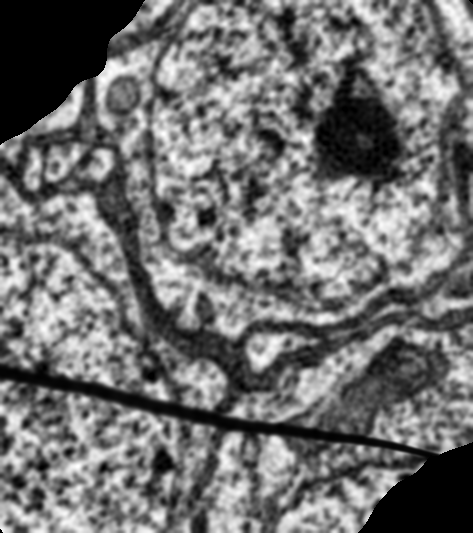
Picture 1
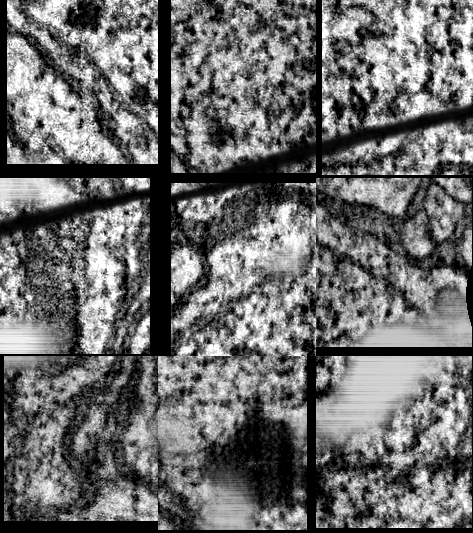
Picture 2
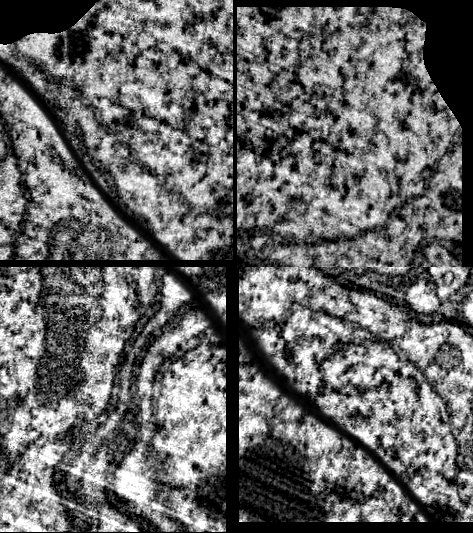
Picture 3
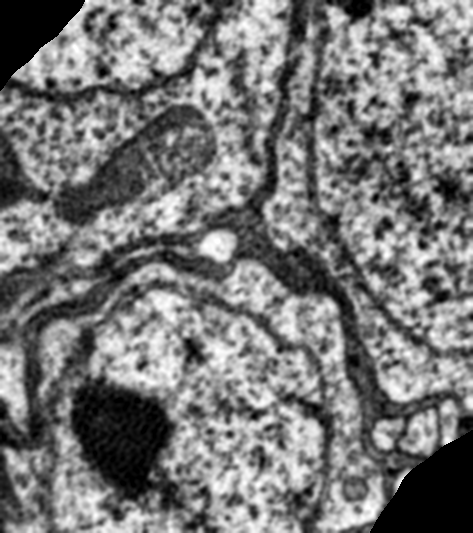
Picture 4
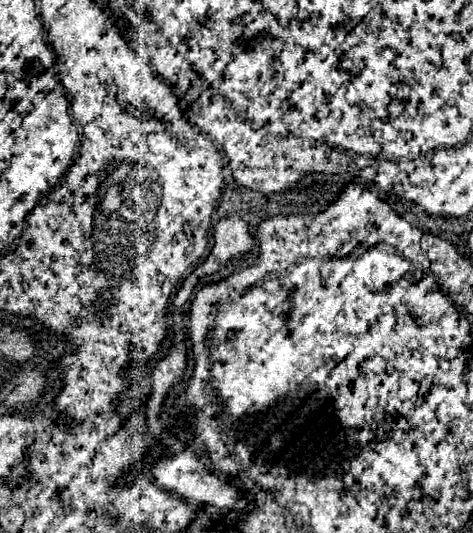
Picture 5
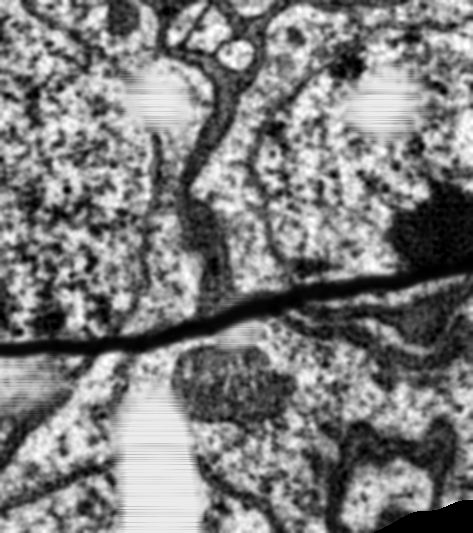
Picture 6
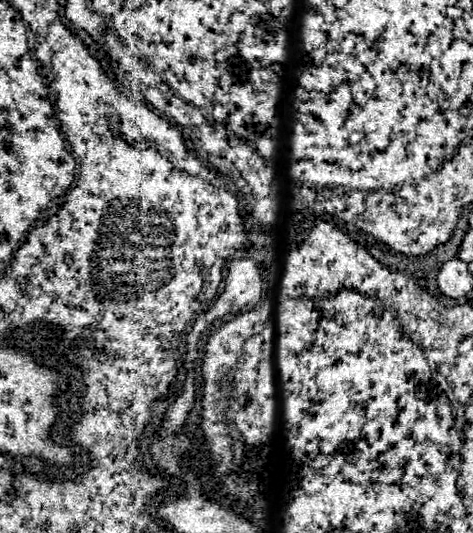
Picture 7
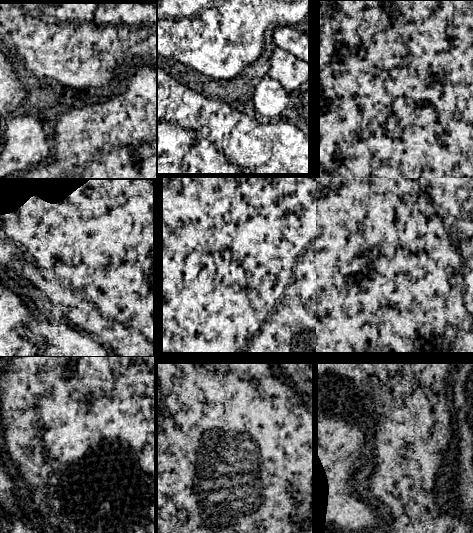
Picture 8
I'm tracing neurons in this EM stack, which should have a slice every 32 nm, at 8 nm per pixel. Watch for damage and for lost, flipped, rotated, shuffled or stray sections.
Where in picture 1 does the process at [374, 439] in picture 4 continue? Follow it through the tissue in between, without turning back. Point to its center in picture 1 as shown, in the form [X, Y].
[98, 167]

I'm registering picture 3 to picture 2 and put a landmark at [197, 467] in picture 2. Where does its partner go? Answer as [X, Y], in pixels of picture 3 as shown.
[195, 496]

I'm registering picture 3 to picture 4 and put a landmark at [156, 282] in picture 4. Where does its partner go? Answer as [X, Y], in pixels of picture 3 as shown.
[168, 364]

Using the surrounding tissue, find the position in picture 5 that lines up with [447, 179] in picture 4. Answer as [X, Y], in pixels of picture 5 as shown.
[338, 20]

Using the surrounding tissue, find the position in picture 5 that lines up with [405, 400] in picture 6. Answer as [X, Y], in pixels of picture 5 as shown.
[110, 391]

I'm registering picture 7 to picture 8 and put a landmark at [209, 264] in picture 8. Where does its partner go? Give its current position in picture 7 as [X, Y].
[405, 83]

